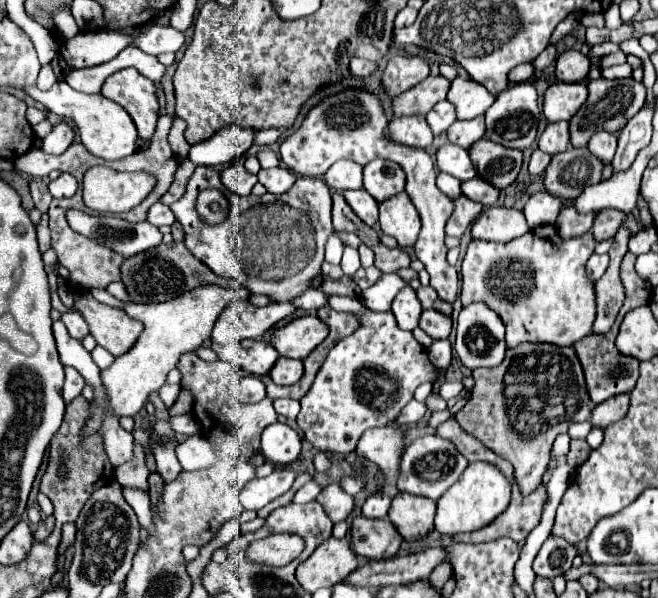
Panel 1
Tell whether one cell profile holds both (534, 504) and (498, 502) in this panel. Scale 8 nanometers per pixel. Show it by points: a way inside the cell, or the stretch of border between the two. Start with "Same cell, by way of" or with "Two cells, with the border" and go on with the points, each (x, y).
Two cells, with the border (454, 535), (485, 528), (490, 522), (497, 519), (502, 512), (505, 512), (506, 508), (510, 505), (511, 482), (504, 476), (500, 468), (496, 466)

